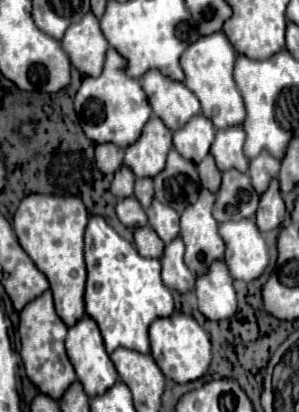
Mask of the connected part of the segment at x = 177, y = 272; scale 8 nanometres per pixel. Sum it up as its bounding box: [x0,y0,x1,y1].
[160,238,196,294]

